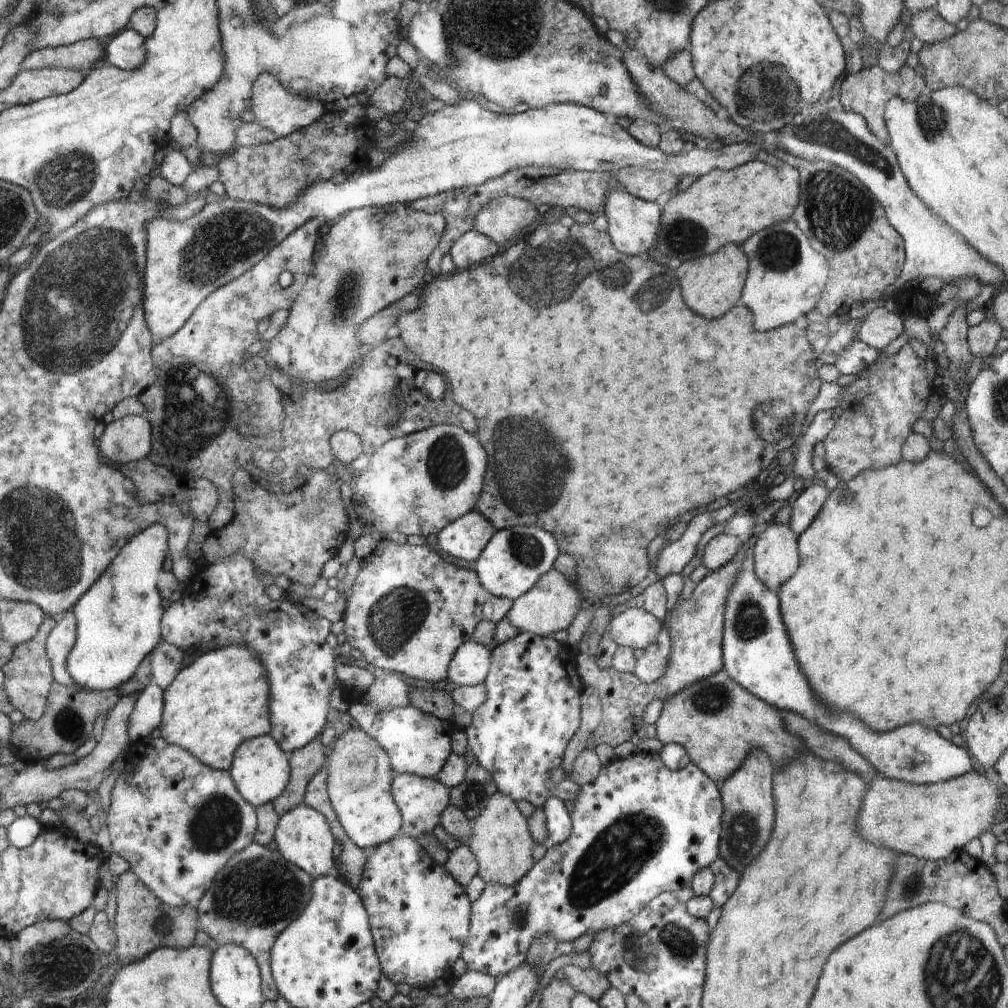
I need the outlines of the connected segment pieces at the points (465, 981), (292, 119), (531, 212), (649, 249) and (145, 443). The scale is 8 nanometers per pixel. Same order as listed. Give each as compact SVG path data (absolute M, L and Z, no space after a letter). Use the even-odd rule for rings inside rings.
M467 970L462 976L452 980L449 997L456 997L460 1001L474 997L490 997L497 982L498 979L495 976Z
M271 72L263 74L255 82L252 96L255 122L280 137L290 136L298 129L306 128L313 122L320 121L320 118L327 112L326 107L319 99L306 99L300 95L292 94Z
M502 195L481 208L473 230L491 238L498 246L507 246L512 238L529 231L538 223L538 214L534 203L520 197Z
M617 186L612 191L608 191L605 199L605 215L608 220L609 229L607 233L611 235L611 241L615 247L627 255L653 256L655 253L660 220L660 208L652 201L633 195L622 186Z
M128 415L106 425L100 438L100 452L110 464L140 461L150 452L151 427L144 416Z

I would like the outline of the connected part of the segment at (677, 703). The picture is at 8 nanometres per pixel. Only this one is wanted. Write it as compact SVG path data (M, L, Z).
M722 669L702 681L695 682L694 685L686 686L674 694L670 700L663 702L661 714L654 724L657 730L655 746L664 746L670 742L684 746L691 762L713 780L726 780L740 768L747 752L752 749L762 749L775 762L776 767L781 767L797 757L800 750L804 750L804 746L799 737L790 734L785 729L779 712L779 709L740 686Z

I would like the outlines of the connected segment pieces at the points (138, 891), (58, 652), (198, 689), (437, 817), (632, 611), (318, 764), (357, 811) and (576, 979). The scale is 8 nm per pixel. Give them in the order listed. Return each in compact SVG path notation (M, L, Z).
M132 869L119 876L116 884L118 891L117 909L114 922L117 944L114 958L128 964L139 961L162 947L173 949L188 948L194 944L194 936L198 932L198 915L192 905L179 907L166 906L147 887Z
M66 612L58 617L55 628L47 638L47 654L54 670L54 682L73 689L82 689L76 686L71 674L67 671L67 656L71 653L78 636L78 626L75 614Z
M242 643L211 649L186 668L181 668L174 682L163 691L163 719L159 726L161 737L191 751L200 762L216 770L228 771L239 744L270 734L270 694L267 669L248 645Z
M397 774L395 781L396 786L392 786L392 794L396 794L396 802L400 802L400 810L404 810L404 834L413 839L430 836L441 822L442 811L451 804L450 788L439 779L413 774Z
M628 608L618 613L609 622L608 630L617 645L631 649L646 648L662 630L660 620L643 608Z
M316 739L310 741L300 750L289 754L290 780L286 788L272 802L278 816L290 812L302 804L302 798L306 796L307 786L320 769L326 764L326 752L322 741Z
M350 728L328 755L328 794L350 840L361 849L388 842L402 826L402 816L390 794L392 766L387 751L361 728Z
M568 964L556 975L556 979L564 979L571 983L577 993L587 994L598 1002L600 997L609 989L609 980L602 973L592 967L582 969L578 966Z

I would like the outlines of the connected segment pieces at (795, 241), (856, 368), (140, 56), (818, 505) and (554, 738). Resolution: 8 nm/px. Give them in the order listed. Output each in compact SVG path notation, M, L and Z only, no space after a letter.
M788 219L786 222L774 224L754 236L750 236L741 246L748 257L749 267L739 304L746 305L753 312L754 328L762 330L762 332L794 323L798 316L815 308L826 288L829 264L826 264L824 256L820 256L816 250L812 250L808 238L800 232L800 228L794 222L790 222Z
M856 338L840 352L838 360L834 365L841 374L859 374L872 367L879 358L880 352L875 348L864 344Z
M124 28L122 32L106 41L104 62L111 68L136 70L146 60L145 38L134 29Z
M815 480L813 486L800 492L800 496L792 504L792 514L788 524L796 536L801 535L814 522L828 495L824 483L818 480Z
M519 632L512 640L498 644L491 652L491 673L488 674L487 681L484 682L487 688L487 699L472 713L471 725L464 731L467 734L467 743L471 746L476 760L492 775L500 793L516 799L516 802L527 800L538 809L546 804L548 796L553 796L550 788L553 788L554 784L550 784L550 774L552 774L552 770L556 770L563 763L562 756L565 755L565 748L581 723L580 695L584 689L584 684L579 674L576 674L576 667L572 656L568 656L566 644L558 644L553 635L543 637L529 632Z

